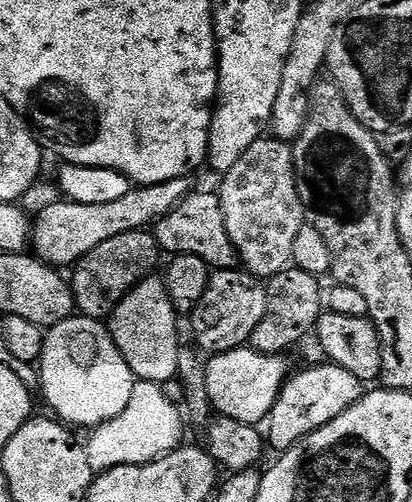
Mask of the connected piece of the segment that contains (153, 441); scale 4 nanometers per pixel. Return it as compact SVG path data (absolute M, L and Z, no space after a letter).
M136 380L133 395L129 395L129 407L125 407L117 419L109 419L104 425L94 426L95 437L85 441L89 467L98 475L113 467L156 461L179 448L184 440L183 423L185 425L185 417L180 406L169 400L162 385Z

